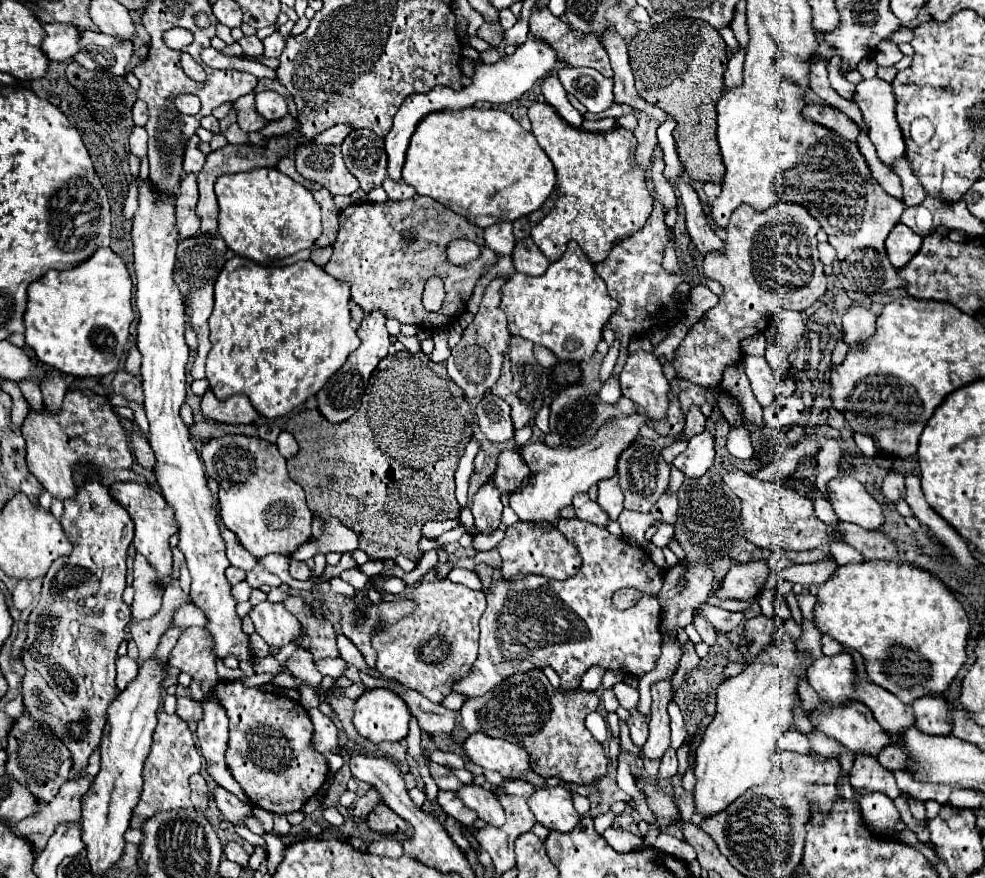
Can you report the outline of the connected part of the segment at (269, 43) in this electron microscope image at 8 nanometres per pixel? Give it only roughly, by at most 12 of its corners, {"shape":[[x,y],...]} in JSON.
{"shape":[[280,32],[264,38],[264,56],[280,58],[284,36]]}

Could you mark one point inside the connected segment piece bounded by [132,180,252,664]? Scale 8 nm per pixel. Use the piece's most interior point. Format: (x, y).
(179, 472)

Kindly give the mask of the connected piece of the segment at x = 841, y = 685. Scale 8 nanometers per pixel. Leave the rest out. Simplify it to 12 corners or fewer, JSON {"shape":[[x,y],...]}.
{"shape":[[852,656],[818,658],[808,680],[822,700],[858,700]]}

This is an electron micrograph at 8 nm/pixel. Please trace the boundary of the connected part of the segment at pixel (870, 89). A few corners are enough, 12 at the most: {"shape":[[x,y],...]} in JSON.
{"shape":[[858,82],[854,102],[880,160],[904,156],[891,83]]}

